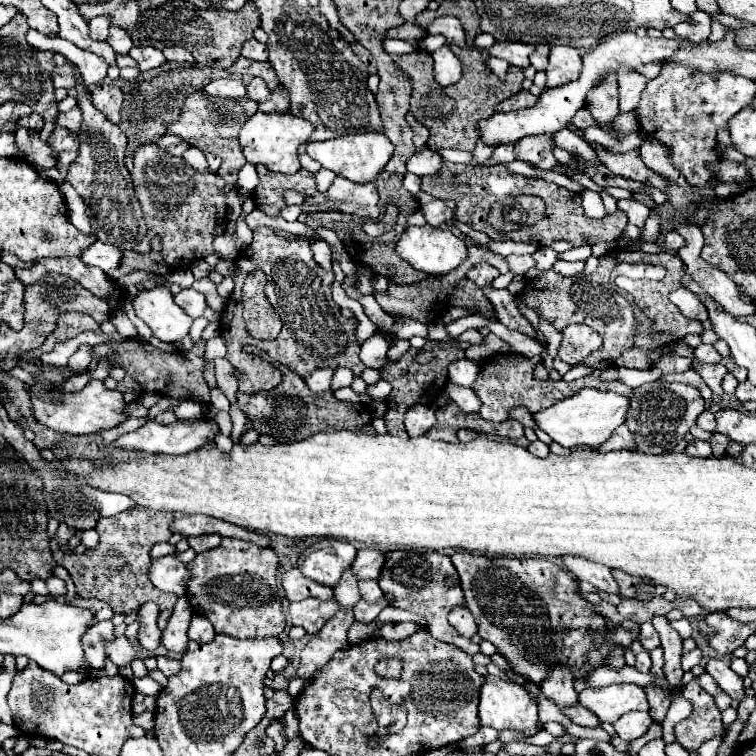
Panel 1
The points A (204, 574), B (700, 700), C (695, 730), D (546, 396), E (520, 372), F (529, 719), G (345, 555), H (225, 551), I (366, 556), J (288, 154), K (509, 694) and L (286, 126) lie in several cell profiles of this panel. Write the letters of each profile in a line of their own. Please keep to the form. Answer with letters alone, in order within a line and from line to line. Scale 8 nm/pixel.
A H
B C
D E
F K
G
I
J L

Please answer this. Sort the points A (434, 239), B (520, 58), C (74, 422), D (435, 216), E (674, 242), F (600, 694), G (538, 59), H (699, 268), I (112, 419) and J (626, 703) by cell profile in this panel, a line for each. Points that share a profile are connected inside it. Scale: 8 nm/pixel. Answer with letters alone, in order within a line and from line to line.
A
B
C I
D
E
F J
G
H

